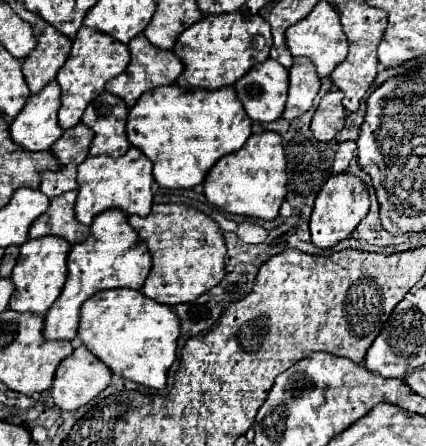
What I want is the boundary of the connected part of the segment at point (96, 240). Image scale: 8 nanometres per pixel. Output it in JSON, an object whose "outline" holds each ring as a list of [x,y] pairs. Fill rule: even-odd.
{"outline":[[[118,210],[98,214],[90,226],[90,236],[74,244],[68,254],[68,278],[66,284],[44,316],[42,336],[46,340],[72,340],[76,338],[78,310],[86,298],[104,288],[132,288],[140,290],[150,272],[150,252],[138,234],[130,228],[126,216]]]}

